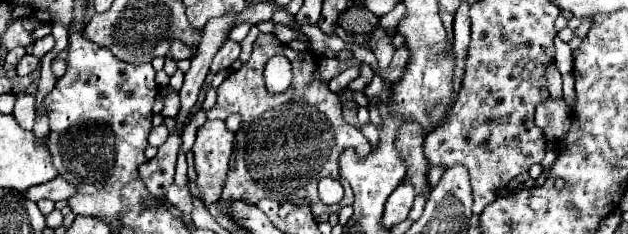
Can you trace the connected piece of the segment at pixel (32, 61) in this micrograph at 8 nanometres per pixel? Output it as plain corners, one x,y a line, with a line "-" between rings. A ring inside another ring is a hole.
25,54
23,60
21,60
19,66
17,66
17,74
19,74
19,76
27,76
27,74
31,74
31,72
37,70
37,68
39,68
39,60
37,60
33,54

